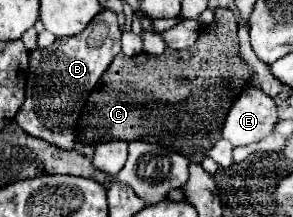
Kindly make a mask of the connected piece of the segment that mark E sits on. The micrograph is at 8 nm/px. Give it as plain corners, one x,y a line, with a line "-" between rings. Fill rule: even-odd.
246,86
234,98
222,126
222,138
246,146
270,136
276,124
276,104
256,86

